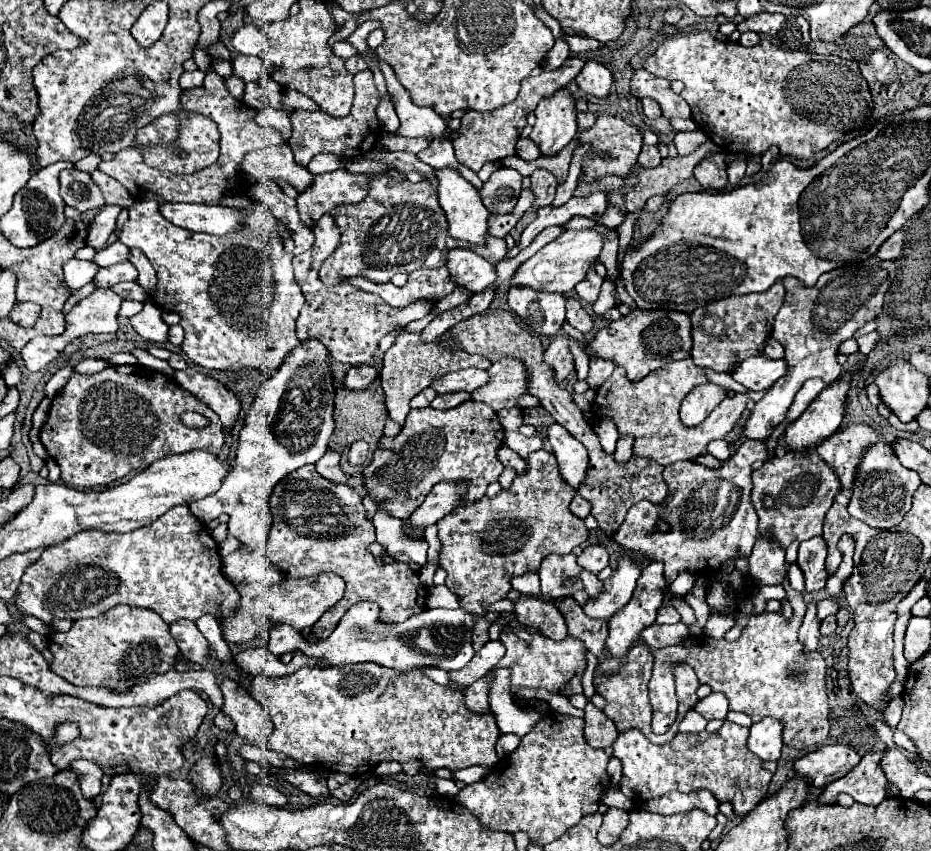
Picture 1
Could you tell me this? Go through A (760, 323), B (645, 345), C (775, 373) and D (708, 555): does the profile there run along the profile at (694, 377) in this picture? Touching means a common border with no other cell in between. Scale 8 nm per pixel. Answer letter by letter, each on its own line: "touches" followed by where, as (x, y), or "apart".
A: touches (695, 363)
B: touches (668, 364)
C: touches (757, 390)
D: touches (679, 460)

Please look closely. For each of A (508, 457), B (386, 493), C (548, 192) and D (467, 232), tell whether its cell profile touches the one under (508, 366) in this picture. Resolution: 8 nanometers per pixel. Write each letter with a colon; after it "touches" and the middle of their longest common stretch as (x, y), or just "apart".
A: apart
B: touches (485, 404)
C: apart
D: apart

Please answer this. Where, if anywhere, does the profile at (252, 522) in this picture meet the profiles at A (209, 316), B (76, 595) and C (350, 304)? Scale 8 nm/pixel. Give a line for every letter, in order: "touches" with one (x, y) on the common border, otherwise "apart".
A: touches (288, 354)
B: touches (223, 574)
C: touches (321, 344)

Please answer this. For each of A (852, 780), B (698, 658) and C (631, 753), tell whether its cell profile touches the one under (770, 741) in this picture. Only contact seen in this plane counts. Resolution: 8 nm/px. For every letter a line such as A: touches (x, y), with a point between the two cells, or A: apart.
A: apart
B: touches (777, 720)
C: touches (749, 749)

